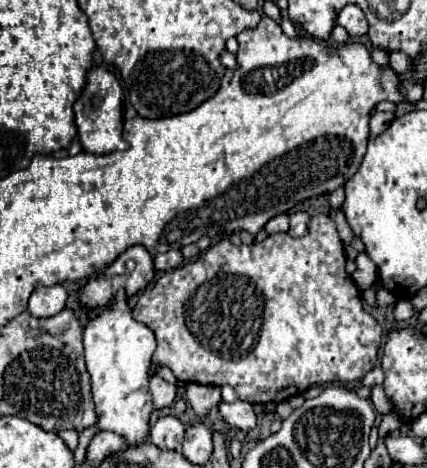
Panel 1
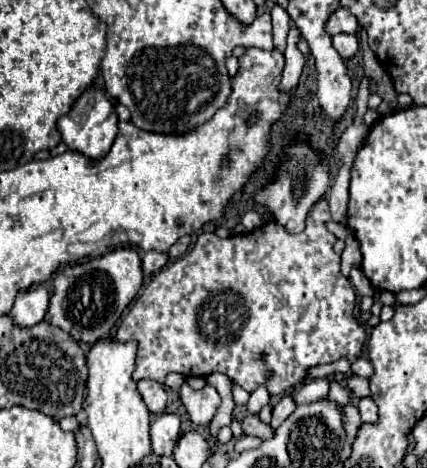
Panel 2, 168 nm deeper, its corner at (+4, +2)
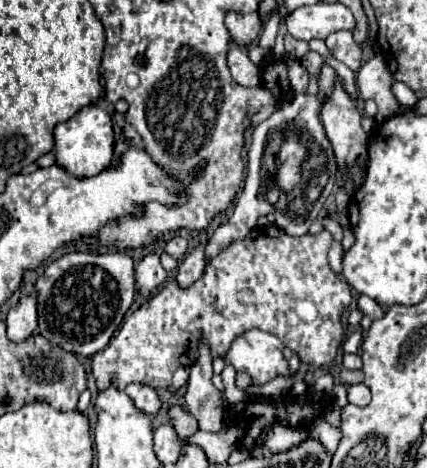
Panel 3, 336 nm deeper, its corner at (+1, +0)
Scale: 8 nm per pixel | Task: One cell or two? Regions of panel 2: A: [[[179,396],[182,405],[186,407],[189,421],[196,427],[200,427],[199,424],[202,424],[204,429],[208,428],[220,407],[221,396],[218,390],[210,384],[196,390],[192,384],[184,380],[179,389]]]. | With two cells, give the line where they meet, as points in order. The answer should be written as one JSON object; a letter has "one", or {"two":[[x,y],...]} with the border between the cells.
{"A":"one"}

